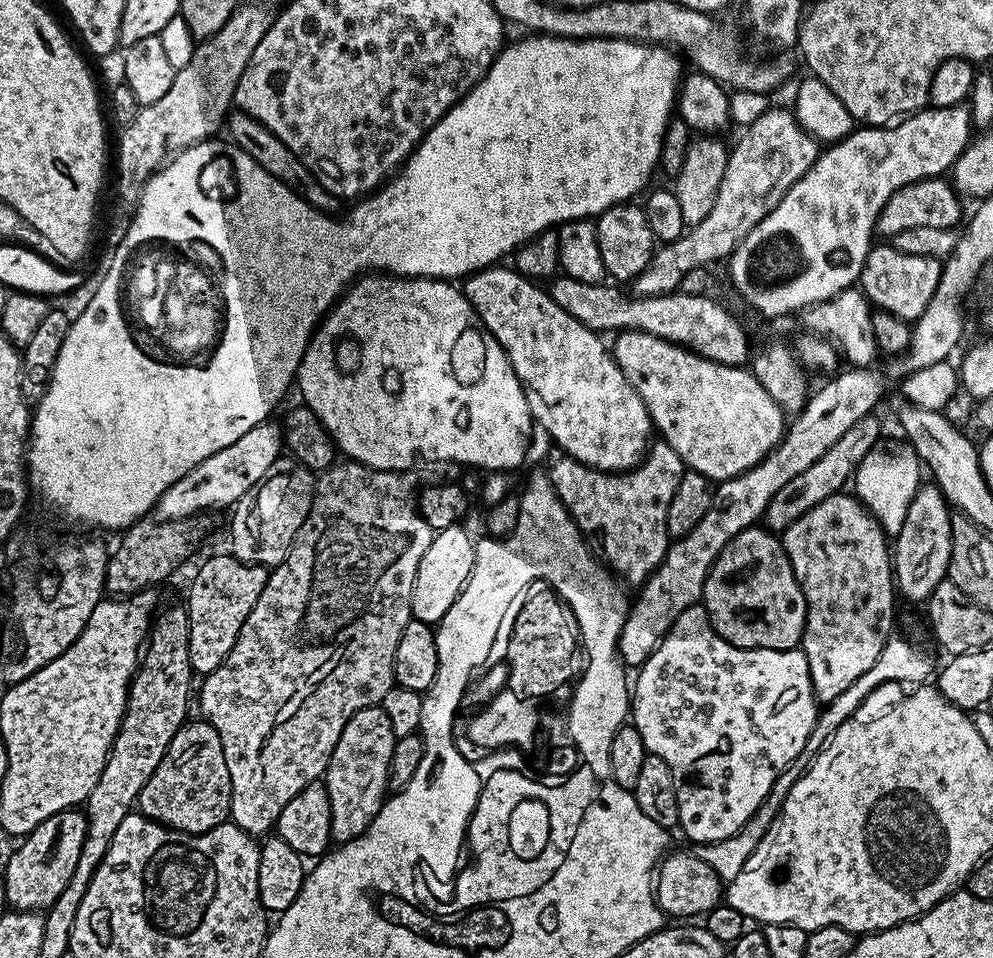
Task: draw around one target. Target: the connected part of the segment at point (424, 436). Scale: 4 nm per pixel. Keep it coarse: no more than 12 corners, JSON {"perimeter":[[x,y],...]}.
{"perimeter":[[364,274],[303,403],[349,461],[511,473],[534,421],[455,283]]}

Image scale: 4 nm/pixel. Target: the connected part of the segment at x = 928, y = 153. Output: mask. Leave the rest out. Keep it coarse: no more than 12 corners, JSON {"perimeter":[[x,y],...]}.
{"perimeter":[[971,107],[860,126],[726,260],[764,316],[853,287],[902,186],[940,178]]}

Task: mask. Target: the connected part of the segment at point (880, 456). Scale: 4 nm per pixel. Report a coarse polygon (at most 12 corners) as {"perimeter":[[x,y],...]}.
{"perimeter":[[908,446],[873,450],[856,467],[855,495],[889,537],[922,483]]}

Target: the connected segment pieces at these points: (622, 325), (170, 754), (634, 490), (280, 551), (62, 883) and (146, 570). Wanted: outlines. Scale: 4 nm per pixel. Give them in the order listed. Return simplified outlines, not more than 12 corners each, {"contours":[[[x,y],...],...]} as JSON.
{"contours":[[[560,274],[550,294],[591,332],[645,332],[719,364],[749,363],[711,295],[627,296]],[[187,721],[139,792],[149,820],[206,833],[233,783],[211,723]],[[660,438],[626,472],[552,450],[546,475],[625,585],[668,553],[685,471]],[[281,458],[234,506],[231,555],[275,566],[306,522],[314,476]],[[69,810],[23,837],[4,868],[17,912],[48,909],[86,842]],[[207,515],[145,518],[111,549],[104,587],[160,584],[208,532]]]}

